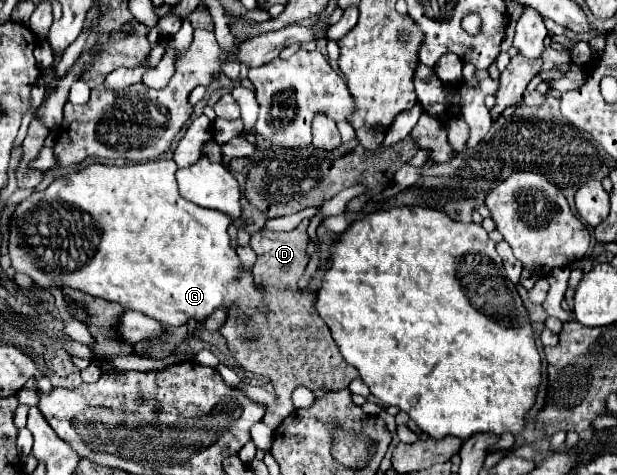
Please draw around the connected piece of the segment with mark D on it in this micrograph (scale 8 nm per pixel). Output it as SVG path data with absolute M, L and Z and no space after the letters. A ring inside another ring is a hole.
M302 221L294 231L288 233L272 233L272 231L258 231L252 235L250 247L258 255L258 261L252 269L254 283L258 291L264 297L266 311L264 313L254 313L248 323L238 319L238 311L232 307L232 315L228 317L226 325L220 329L220 333L226 337L228 347L234 355L234 359L244 367L246 371L254 375L262 375L270 379L276 391L276 405L266 409L264 423L272 429L278 429L278 425L284 419L284 413L290 413L292 403L290 397L296 387L316 387L316 389L346 389L352 379L358 377L356 367L348 365L342 355L338 345L334 343L326 323L318 317L314 309L314 293L318 291L322 273L326 269L326 263L322 263L320 271L314 273L314 277L308 283L308 291L300 293L298 291L298 279L308 265L308 255L306 255L306 243L308 243L308 233L306 233L308 221ZM252 325L258 325L264 329L262 339L252 345L252 341L246 341L244 337L250 335L246 327L252 329Z

